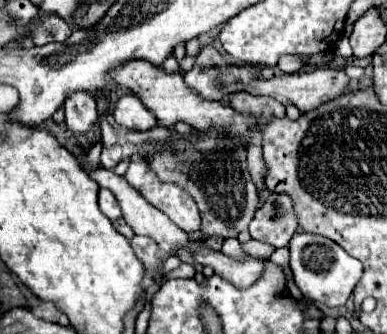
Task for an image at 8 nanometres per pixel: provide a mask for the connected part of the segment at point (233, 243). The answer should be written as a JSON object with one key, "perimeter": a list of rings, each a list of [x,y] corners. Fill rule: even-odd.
{"perimeter":[[[225,239],[221,252],[227,256],[233,256],[234,259],[243,259],[246,255],[238,239]]]}

